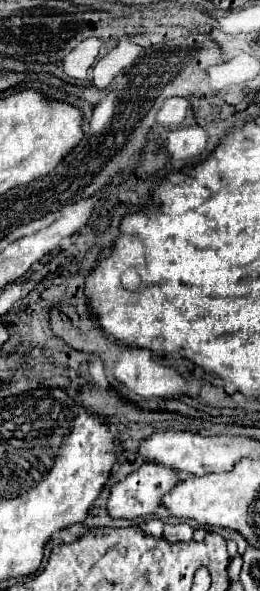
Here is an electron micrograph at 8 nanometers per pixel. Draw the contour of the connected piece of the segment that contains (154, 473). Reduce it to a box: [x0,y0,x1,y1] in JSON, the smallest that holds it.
[107,463,179,519]

